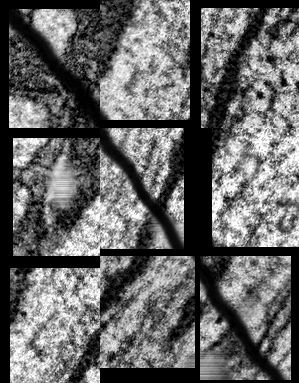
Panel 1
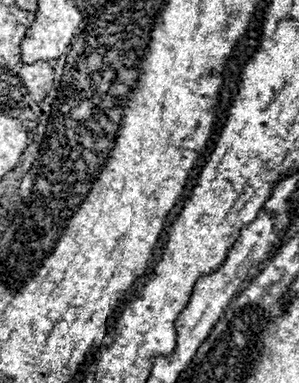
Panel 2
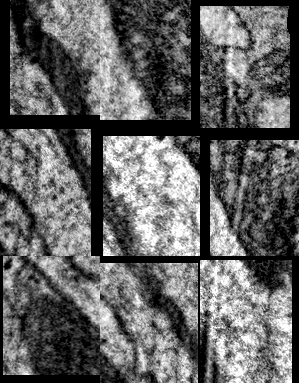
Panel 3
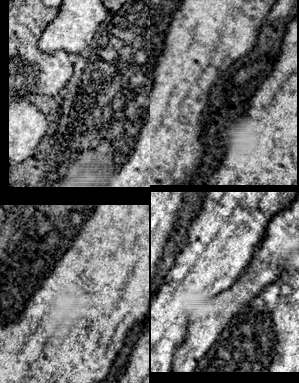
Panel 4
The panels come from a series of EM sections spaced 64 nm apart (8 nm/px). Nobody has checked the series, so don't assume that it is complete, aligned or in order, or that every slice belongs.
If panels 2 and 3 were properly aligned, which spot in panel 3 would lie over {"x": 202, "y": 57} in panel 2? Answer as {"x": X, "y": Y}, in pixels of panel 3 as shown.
{"x": 86, "y": 53}

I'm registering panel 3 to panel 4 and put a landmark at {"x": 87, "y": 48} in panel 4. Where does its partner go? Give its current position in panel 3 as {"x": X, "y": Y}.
{"x": 208, "y": 45}

